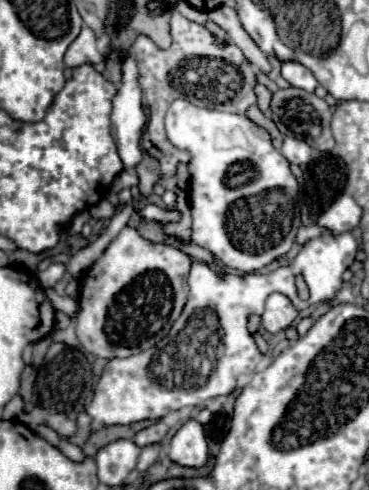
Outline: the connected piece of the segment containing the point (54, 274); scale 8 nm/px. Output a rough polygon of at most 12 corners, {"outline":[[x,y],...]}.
{"outline":[[51,263],[37,279],[47,289],[61,281],[63,263]]}

